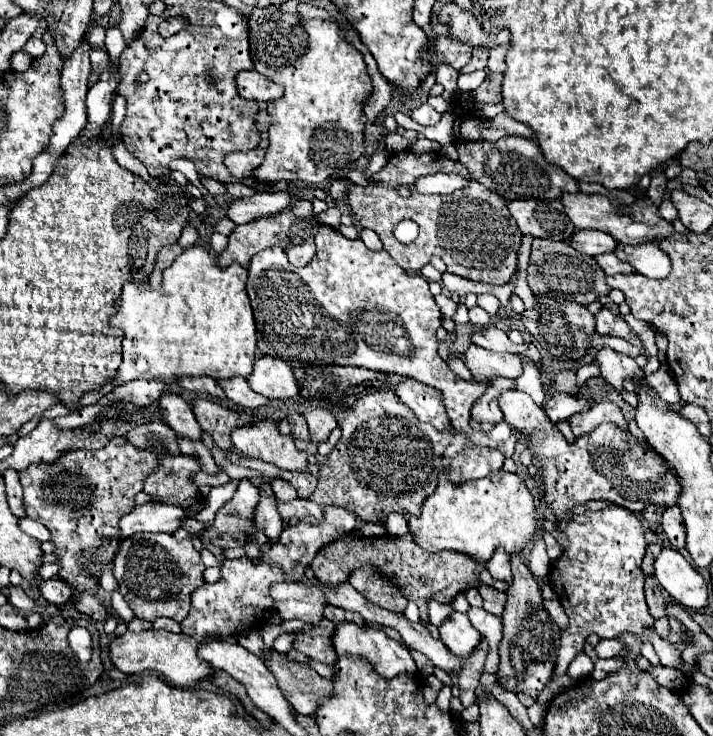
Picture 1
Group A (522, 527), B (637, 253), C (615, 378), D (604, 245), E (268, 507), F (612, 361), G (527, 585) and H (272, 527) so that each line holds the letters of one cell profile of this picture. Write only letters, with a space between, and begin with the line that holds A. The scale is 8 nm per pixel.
A
B
C F
D
E H
G

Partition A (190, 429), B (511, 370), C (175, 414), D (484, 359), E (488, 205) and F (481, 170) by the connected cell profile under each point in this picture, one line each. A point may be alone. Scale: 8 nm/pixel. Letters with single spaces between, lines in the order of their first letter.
A C
B D
E
F

